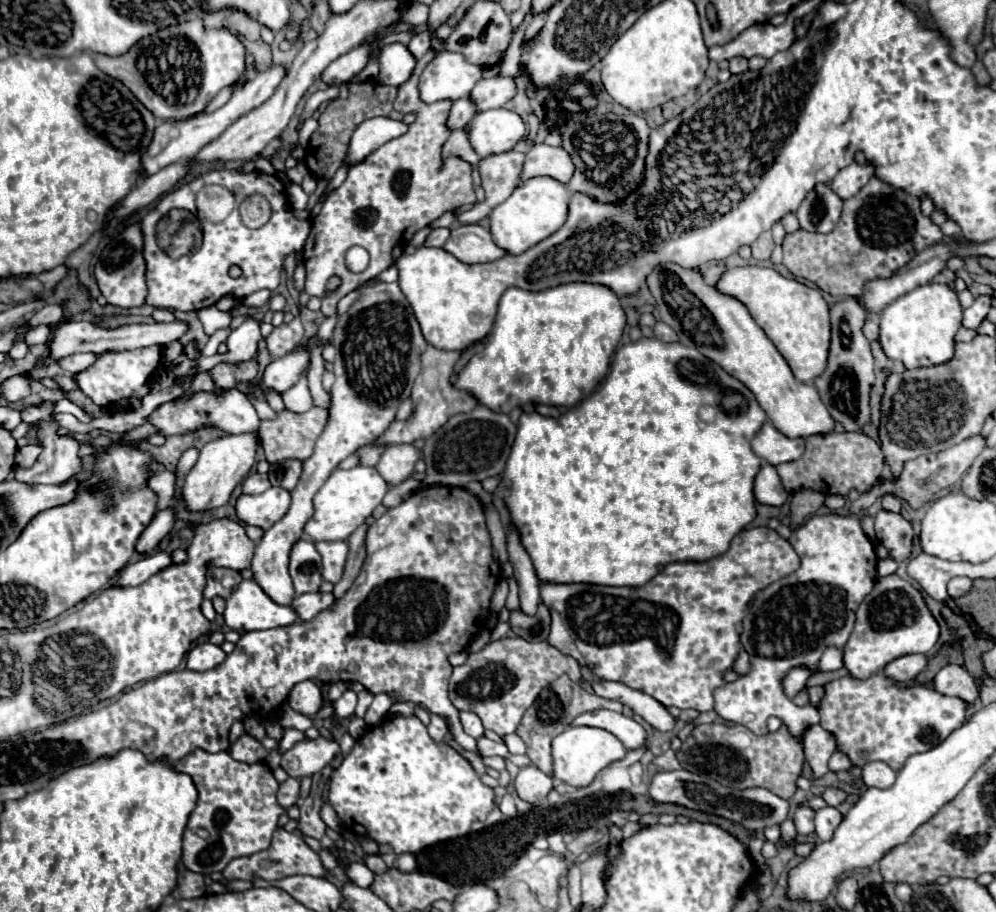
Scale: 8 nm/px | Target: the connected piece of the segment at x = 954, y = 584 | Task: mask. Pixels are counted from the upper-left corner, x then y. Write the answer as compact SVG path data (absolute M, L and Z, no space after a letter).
M955 577L948 584L948 594L957 599L966 594L972 588L973 580L966 577Z

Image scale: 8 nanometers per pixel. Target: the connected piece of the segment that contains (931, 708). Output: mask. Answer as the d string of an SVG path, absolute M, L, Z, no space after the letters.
M874 674L868 680L846 676L828 682L816 708L820 726L836 738L836 750L844 752L852 764L862 766L880 760L900 770L912 754L934 748L934 744L940 744L954 728L962 726L968 702L962 698L948 698L926 684L902 688L888 676Z

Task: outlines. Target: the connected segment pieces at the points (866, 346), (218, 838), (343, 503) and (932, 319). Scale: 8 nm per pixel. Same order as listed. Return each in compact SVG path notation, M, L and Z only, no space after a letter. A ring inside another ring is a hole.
M844 298L830 308L832 316L832 340L826 370L814 378L814 386L820 392L822 402L828 406L832 418L842 424L846 432L860 432L870 422L870 388L874 384L874 358L870 342L862 334L864 310L854 298Z
M196 750L174 766L176 772L188 774L198 790L198 802L184 830L182 862L198 874L222 872L226 864L240 856L250 856L270 846L270 838L278 828L278 818L286 810L278 804L278 782L264 764L236 762L228 752L208 754ZM196 828L210 832L208 840L194 834Z
M354 466L350 470L334 470L326 484L314 496L314 516L306 522L304 534L310 536L312 542L322 540L348 540L348 536L364 524L364 520L372 514L372 510L382 502L388 492L388 484L376 472L376 468Z
M924 284L914 288L912 292L896 298L888 304L880 314L880 344L884 354L890 360L898 360L904 368L924 368L924 366L938 366L946 364L954 356L954 336L962 326L962 306L958 302L956 292L946 284Z

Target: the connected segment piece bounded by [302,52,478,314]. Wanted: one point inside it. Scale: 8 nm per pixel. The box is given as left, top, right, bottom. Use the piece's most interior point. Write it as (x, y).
(401, 187)

